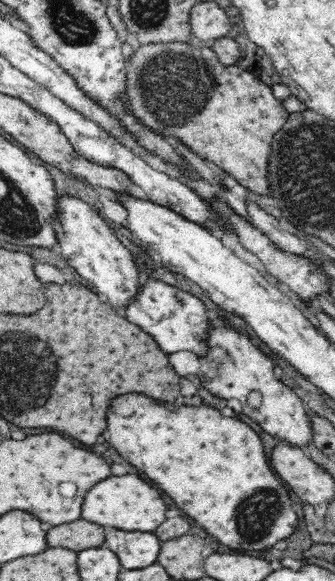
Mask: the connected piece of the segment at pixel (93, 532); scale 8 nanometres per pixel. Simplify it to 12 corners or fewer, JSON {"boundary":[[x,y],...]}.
{"boundary":[[85,519],[49,529],[51,547],[101,547],[103,527]]}

